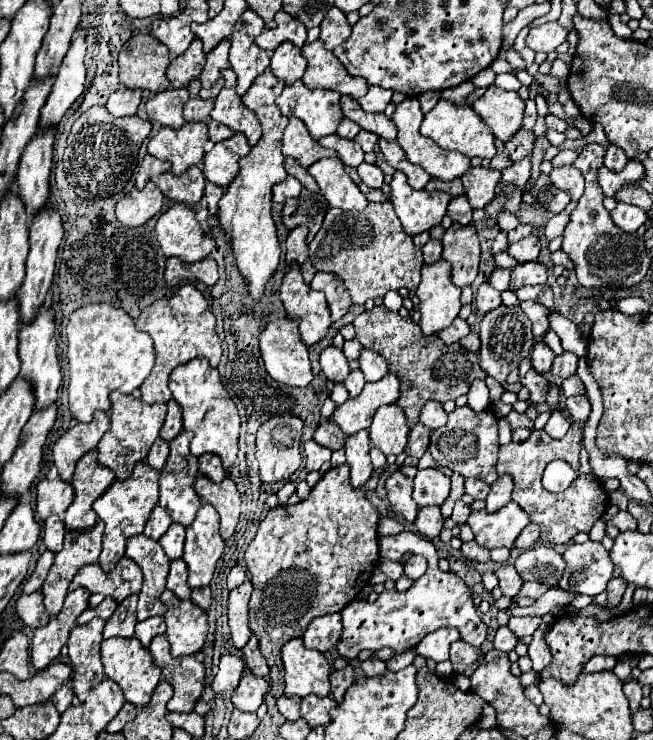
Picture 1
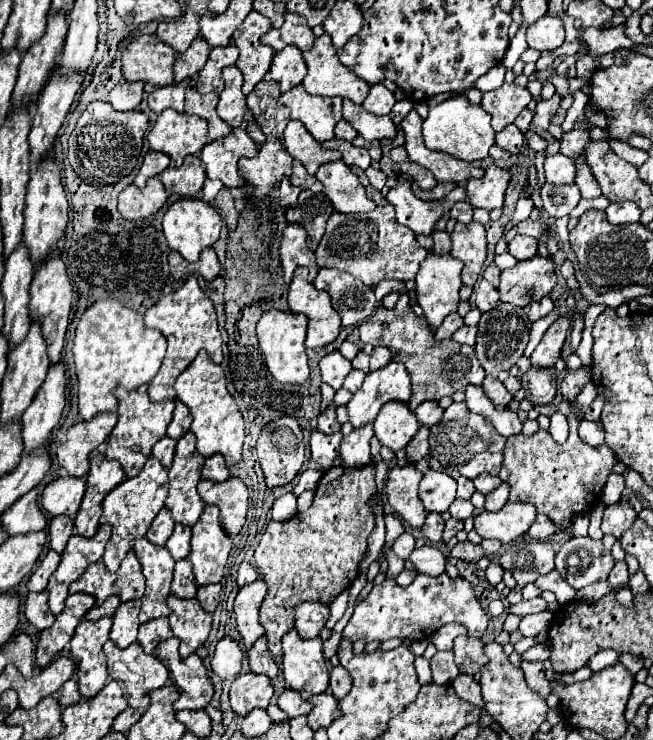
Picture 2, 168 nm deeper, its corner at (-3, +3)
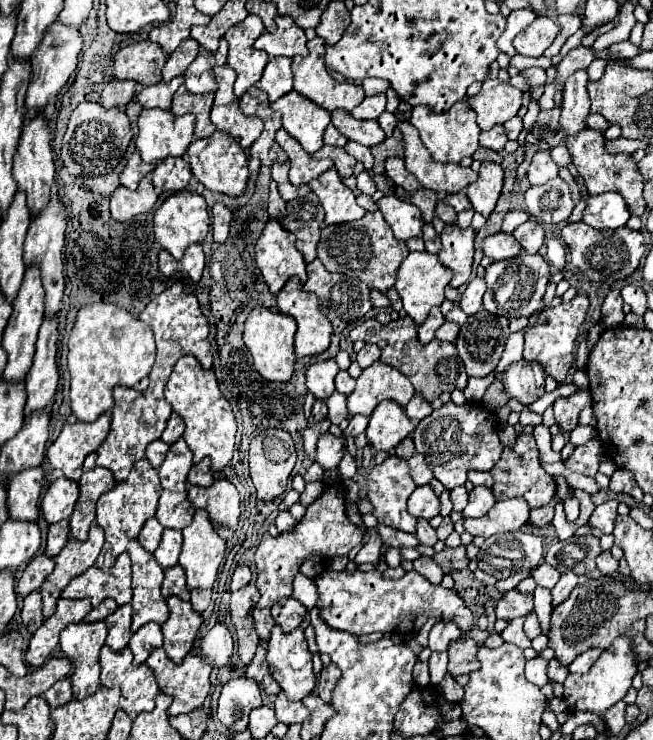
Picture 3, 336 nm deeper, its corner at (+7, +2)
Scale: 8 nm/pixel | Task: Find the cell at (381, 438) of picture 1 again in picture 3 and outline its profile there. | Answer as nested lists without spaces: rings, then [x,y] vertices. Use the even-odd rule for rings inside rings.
[[[381,401],[371,413],[365,433],[369,443],[377,451],[391,451],[411,431],[413,431],[413,423],[405,415],[405,409],[395,401]]]

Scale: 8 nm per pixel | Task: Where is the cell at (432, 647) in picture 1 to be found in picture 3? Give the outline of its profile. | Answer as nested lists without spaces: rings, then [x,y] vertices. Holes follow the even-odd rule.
[[[435,623],[429,633],[429,649],[431,651],[447,651],[449,643],[459,639],[461,631],[453,623]]]

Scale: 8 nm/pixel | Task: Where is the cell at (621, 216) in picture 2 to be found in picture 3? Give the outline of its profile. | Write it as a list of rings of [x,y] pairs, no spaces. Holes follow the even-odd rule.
[[[603,193],[589,197],[583,221],[595,229],[617,229],[631,217],[625,201],[617,193]]]

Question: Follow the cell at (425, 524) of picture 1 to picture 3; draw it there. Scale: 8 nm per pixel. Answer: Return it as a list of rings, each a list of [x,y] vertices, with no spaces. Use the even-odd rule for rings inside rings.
[[[419,519],[415,535],[417,535],[419,543],[423,543],[423,545],[435,545],[435,543],[437,543],[435,529],[429,525],[429,521],[427,521],[427,519]]]

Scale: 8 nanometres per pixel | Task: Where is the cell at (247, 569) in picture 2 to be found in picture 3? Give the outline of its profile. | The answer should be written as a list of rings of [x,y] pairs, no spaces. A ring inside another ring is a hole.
[[[239,565],[231,577],[231,591],[241,589],[243,585],[247,585],[251,581],[251,571],[247,565]]]

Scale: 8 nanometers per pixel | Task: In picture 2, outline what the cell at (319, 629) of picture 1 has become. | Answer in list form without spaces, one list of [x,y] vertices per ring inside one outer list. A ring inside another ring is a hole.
[[[301,602],[295,606],[295,628],[303,640],[317,638],[321,628],[325,628],[327,604],[321,602]]]

